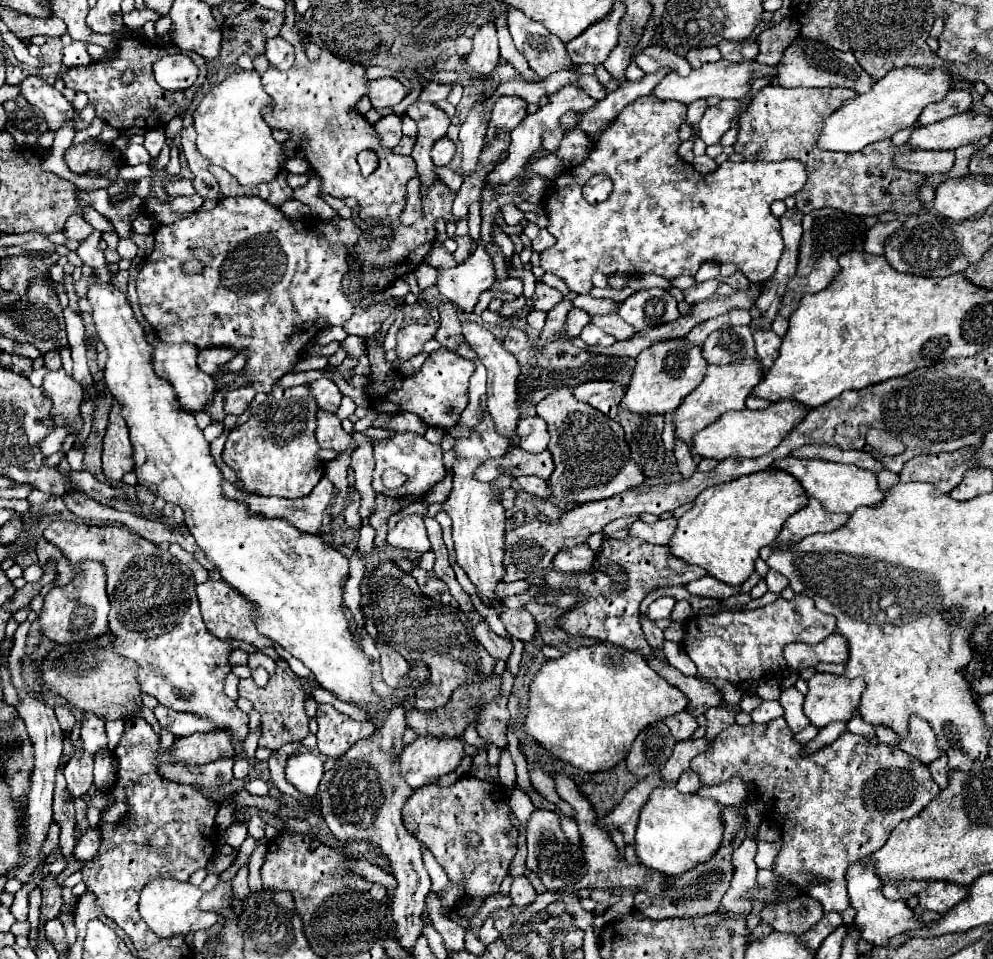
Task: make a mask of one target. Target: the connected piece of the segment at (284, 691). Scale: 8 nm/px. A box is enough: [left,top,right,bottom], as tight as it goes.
[238,665,310,749]

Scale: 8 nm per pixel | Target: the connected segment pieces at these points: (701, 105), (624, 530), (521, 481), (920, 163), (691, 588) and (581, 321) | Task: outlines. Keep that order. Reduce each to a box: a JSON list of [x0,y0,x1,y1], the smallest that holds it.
[[686,101,706,127],[602,517,638,539],[518,477,548,497],[894,151,954,173],[686,575,740,601],[564,307,588,337]]

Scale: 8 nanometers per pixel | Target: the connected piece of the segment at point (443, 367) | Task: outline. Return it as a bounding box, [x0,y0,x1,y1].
[366,345,476,427]

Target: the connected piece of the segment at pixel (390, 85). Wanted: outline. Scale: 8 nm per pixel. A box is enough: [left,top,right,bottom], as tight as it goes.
[368,77,408,109]

